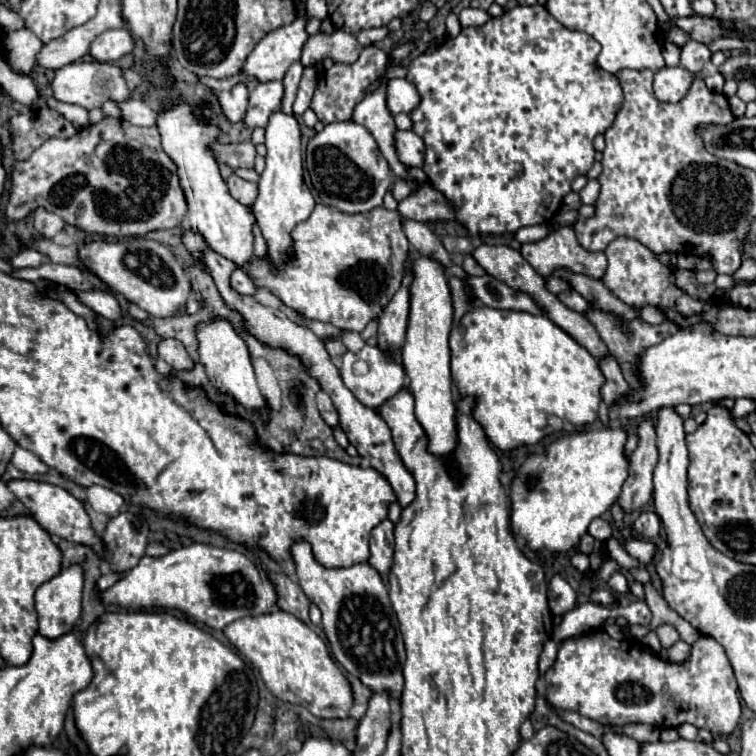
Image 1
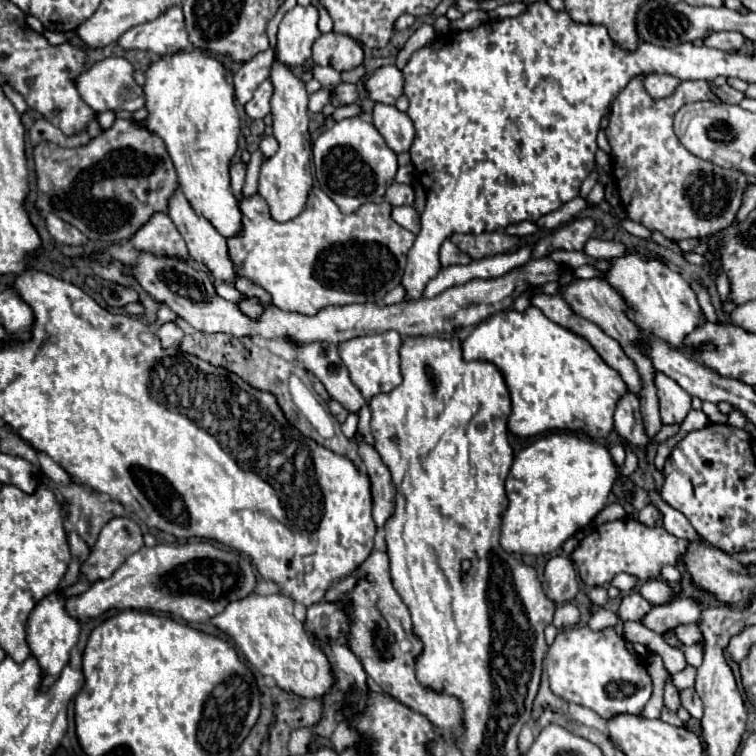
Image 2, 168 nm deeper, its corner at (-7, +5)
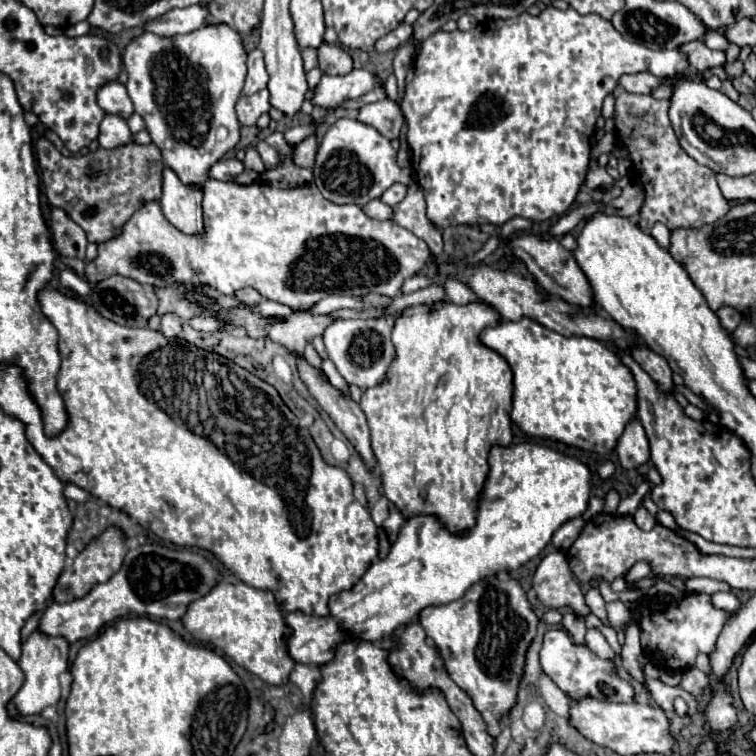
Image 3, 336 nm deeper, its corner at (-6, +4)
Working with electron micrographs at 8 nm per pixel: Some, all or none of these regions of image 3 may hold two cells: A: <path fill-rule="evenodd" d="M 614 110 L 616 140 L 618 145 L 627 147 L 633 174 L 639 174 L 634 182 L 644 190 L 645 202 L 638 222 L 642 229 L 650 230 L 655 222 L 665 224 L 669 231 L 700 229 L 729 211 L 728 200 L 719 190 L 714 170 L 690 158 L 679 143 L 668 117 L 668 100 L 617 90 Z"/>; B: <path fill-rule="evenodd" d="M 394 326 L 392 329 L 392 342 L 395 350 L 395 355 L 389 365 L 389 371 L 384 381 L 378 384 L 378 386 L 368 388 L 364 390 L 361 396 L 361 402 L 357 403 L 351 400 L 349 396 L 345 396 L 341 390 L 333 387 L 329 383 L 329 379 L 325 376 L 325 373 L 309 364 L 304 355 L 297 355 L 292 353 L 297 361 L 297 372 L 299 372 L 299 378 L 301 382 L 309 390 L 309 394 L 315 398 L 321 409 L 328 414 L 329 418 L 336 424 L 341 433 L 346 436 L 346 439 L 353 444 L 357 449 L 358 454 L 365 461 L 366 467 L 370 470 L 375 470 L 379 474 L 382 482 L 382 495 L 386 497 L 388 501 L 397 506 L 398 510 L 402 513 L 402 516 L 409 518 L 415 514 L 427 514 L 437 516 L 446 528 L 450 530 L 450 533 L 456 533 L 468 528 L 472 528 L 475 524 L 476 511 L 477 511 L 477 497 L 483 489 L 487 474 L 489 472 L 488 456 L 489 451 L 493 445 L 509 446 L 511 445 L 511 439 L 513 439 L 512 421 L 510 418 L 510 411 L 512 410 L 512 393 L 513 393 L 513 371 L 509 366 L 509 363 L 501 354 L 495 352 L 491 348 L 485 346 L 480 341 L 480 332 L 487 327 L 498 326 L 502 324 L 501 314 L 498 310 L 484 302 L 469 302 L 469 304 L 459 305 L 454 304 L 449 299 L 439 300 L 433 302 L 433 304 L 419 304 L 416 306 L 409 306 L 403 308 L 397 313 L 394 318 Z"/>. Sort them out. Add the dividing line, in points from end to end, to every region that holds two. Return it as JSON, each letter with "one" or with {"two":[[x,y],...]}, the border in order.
{"A":"one","B":{"two":[[360,403],[360,409],[365,416],[368,426],[370,447],[376,467]]}}

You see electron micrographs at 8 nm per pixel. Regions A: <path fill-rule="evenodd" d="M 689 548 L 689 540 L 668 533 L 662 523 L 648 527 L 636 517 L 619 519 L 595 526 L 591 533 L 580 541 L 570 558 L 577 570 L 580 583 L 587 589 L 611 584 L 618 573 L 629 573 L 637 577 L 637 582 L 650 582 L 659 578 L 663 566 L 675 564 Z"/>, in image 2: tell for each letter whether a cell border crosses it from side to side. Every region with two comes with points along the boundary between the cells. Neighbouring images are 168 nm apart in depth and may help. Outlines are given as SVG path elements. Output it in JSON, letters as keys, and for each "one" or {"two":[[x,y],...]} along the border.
{"A":"one"}

